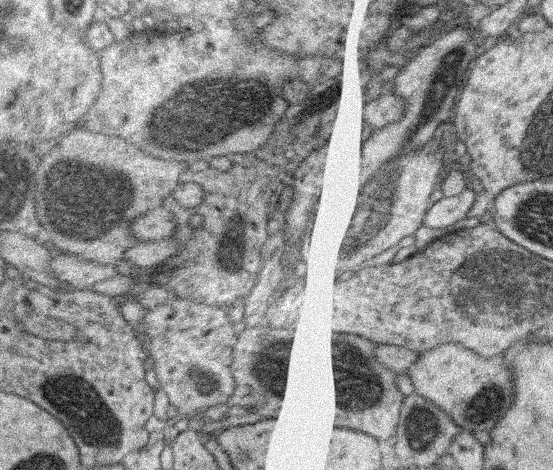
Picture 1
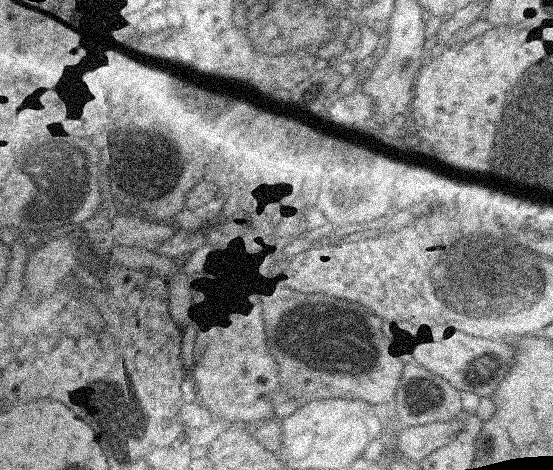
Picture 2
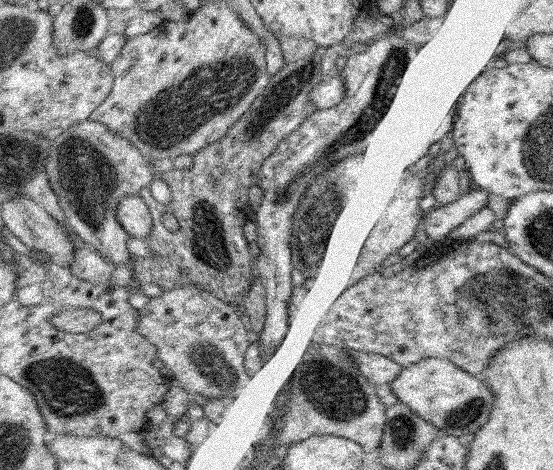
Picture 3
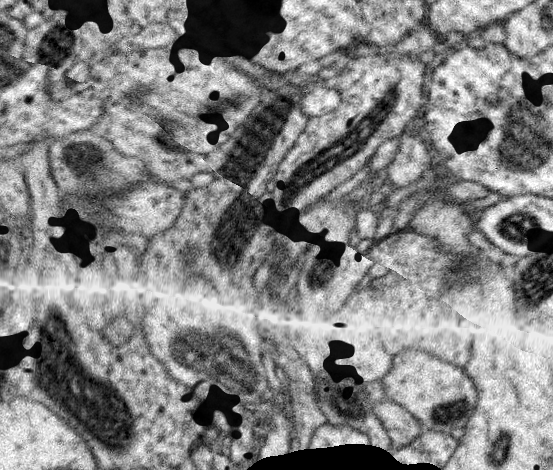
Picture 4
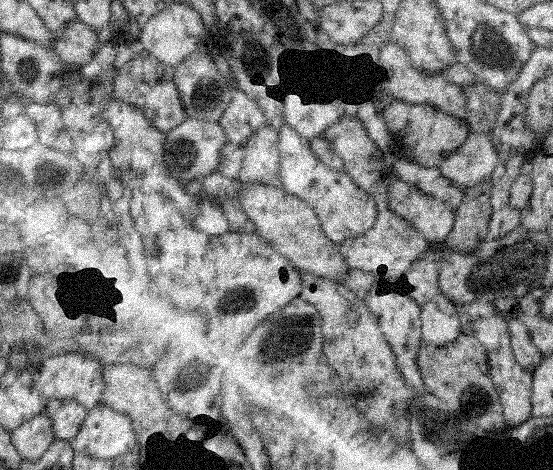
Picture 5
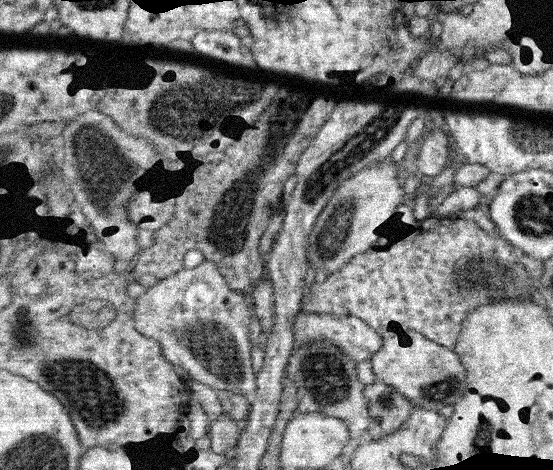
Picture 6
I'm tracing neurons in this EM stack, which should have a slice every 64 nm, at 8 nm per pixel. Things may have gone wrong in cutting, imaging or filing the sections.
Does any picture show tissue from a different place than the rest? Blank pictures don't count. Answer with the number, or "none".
5

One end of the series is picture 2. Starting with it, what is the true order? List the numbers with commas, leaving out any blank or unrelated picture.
2, 1, 3, 6, 4

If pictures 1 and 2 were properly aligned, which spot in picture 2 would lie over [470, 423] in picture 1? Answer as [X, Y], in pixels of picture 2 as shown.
[461, 388]

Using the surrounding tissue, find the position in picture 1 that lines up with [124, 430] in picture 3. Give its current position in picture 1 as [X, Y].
[130, 448]

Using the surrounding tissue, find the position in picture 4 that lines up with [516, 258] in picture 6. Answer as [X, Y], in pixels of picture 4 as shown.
[498, 259]

